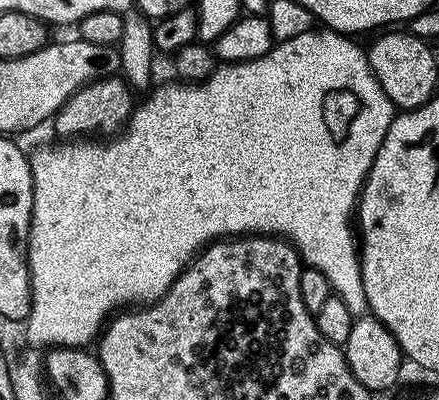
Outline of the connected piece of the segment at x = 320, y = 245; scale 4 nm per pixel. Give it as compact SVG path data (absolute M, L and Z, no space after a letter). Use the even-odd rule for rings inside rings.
M313 29L308 32L300 33L297 36L290 37L287 41L280 41L273 46L270 53L258 57L254 61L242 61L241 63L224 63L217 66L215 75L209 79L202 80L201 83L191 81L171 81L165 87L160 87L153 93L152 99L148 99L144 104L137 106L131 117L129 117L126 129L119 132L118 137L108 137L101 141L96 137L77 137L71 141L57 143L52 147L44 147L35 154L32 153L29 158L31 165L32 184L34 185L34 205L32 206L31 233L28 235L28 270L31 273L32 303L31 312L28 314L27 322L27 344L36 345L48 349L57 347L82 347L89 346L88 339L95 340L98 333L103 332L106 326L104 315L113 314L112 307L115 309L124 309L129 306L128 299L144 299L140 301L155 301L162 298L165 293L174 285L176 276L183 273L185 267L192 262L194 253L199 253L208 246L209 243L215 243L218 237L239 237L241 235L274 235L277 237L286 237L288 242L293 244L297 251L301 252L305 260L310 261L311 266L320 268L322 273L328 275L328 280L332 286L333 292L339 299L344 299L346 305L352 307L353 316L369 314L368 298L366 297L366 285L360 281L360 261L361 252L352 244L352 231L354 235L354 204L359 200L362 190L362 181L368 178L368 168L376 159L376 148L382 145L384 133L390 129L394 118L394 108L390 97L382 89L382 85L377 83L376 74L368 66L368 52L362 49L349 36L331 29Z

